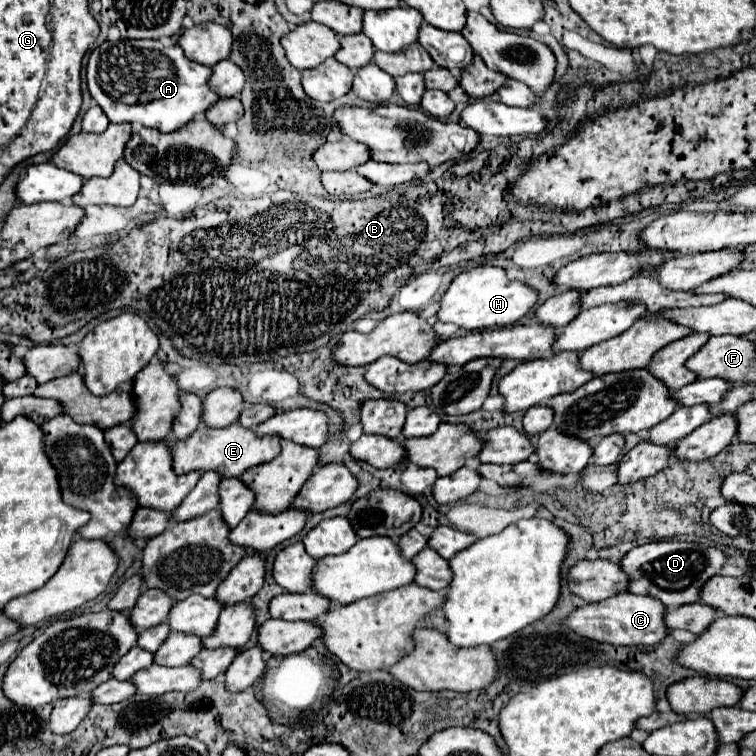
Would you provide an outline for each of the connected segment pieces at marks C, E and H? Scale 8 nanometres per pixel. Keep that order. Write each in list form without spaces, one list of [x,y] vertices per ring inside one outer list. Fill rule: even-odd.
[[[618,593],[610,599],[598,601],[598,603],[588,603],[578,609],[574,609],[566,619],[560,623],[590,641],[598,643],[608,643],[608,645],[656,645],[666,637],[666,627],[662,623],[662,613],[664,605],[658,599],[648,599],[644,595],[634,595],[634,593]]]
[[[232,423],[222,429],[210,429],[200,425],[188,439],[184,441],[168,441],[168,449],[172,455],[172,469],[176,475],[190,471],[216,471],[220,477],[240,477],[246,469],[256,467],[268,459],[276,457],[280,451],[280,439],[256,439],[254,431]]]
[[[482,265],[466,269],[452,279],[450,287],[440,299],[440,309],[436,315],[440,323],[454,323],[458,327],[464,327],[466,331],[494,329],[514,325],[520,317],[524,317],[530,311],[536,299],[538,293],[532,287],[520,281],[508,281],[506,271],[502,267]]]

